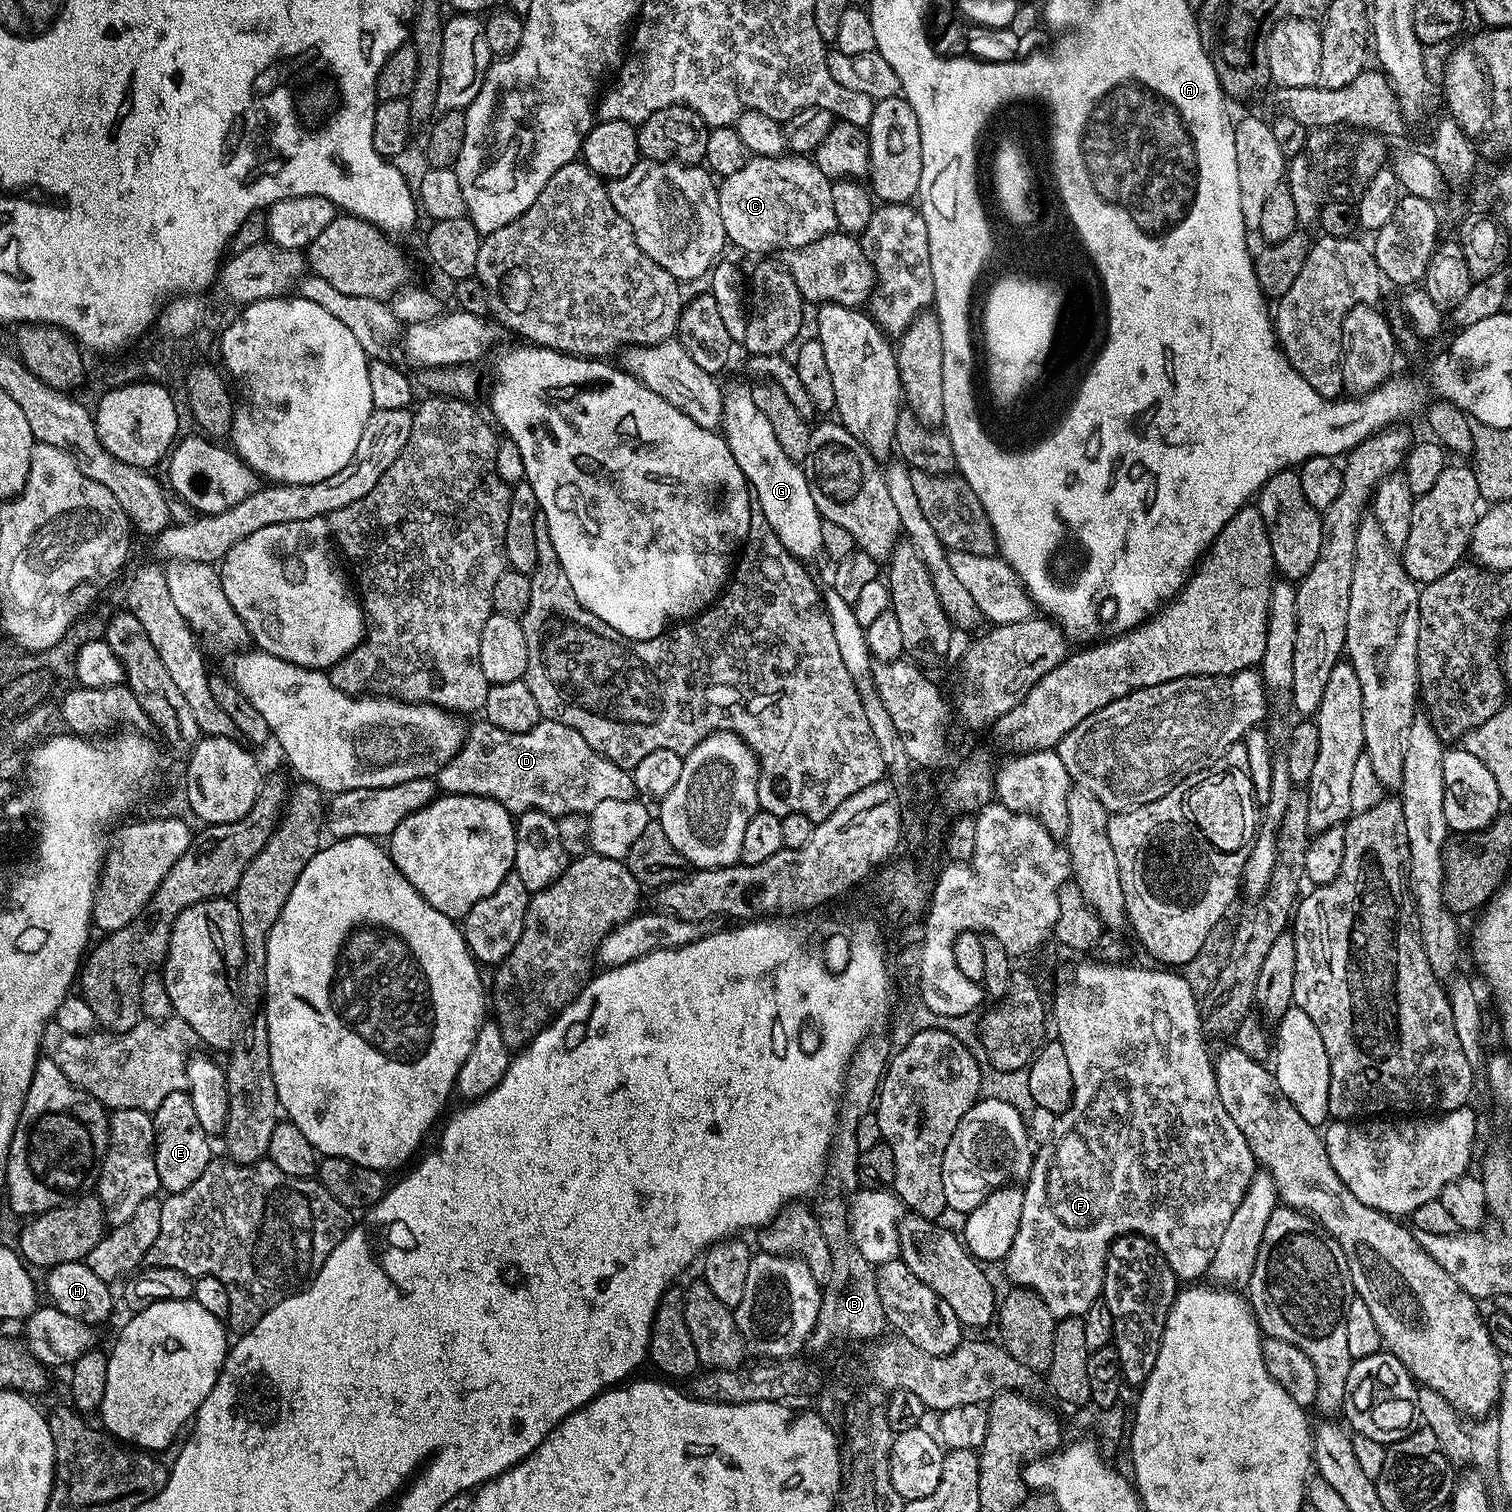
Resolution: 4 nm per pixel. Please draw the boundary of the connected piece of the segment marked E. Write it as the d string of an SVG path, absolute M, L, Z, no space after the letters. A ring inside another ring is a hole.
M187 1091L170 1094L158 1106L152 1116L152 1124L156 1128L156 1165L158 1166L158 1178L161 1189L165 1193L181 1192L194 1182L206 1170L206 1166L212 1163L214 1153L210 1145L210 1138L202 1130L194 1111L194 1105L190 1103Z

